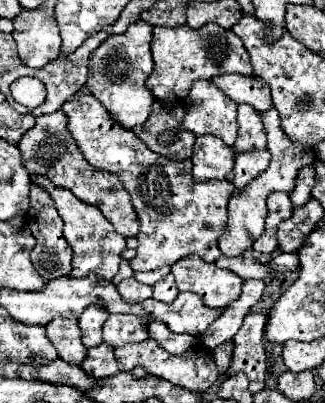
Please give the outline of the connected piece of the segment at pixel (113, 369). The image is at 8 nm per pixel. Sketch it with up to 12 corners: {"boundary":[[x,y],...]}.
{"boundary":[[88,348],[82,368],[94,378],[120,372],[114,350]]}

